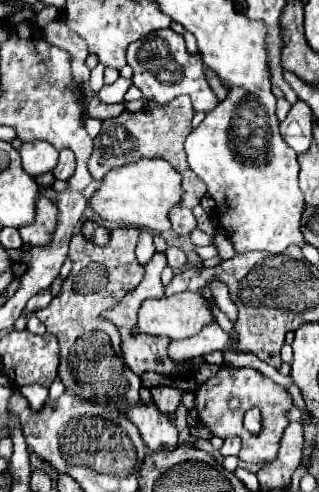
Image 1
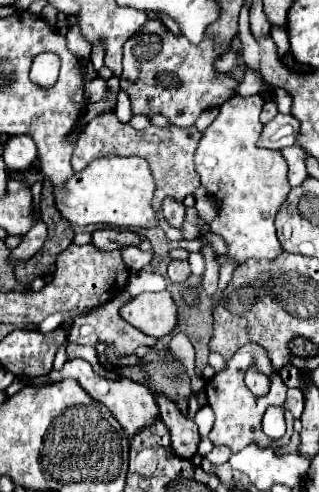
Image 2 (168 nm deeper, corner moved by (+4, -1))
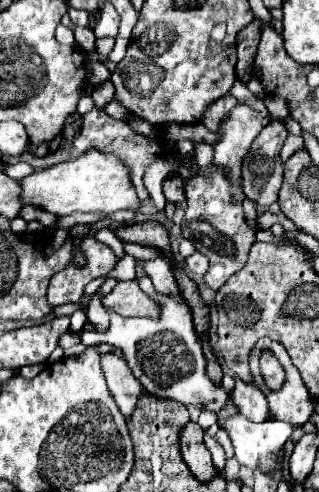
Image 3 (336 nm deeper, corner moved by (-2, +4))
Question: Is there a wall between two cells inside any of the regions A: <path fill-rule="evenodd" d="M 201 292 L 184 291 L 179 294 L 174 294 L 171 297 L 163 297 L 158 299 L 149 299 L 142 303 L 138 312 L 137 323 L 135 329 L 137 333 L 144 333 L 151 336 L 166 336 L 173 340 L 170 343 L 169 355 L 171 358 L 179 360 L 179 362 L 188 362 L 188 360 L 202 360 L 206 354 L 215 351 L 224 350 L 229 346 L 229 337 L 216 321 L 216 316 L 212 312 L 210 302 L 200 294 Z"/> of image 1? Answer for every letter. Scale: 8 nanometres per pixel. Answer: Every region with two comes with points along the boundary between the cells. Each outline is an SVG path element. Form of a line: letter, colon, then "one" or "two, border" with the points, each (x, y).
A: two, border (216, 323), (212, 322), (190, 337), (173, 341)

